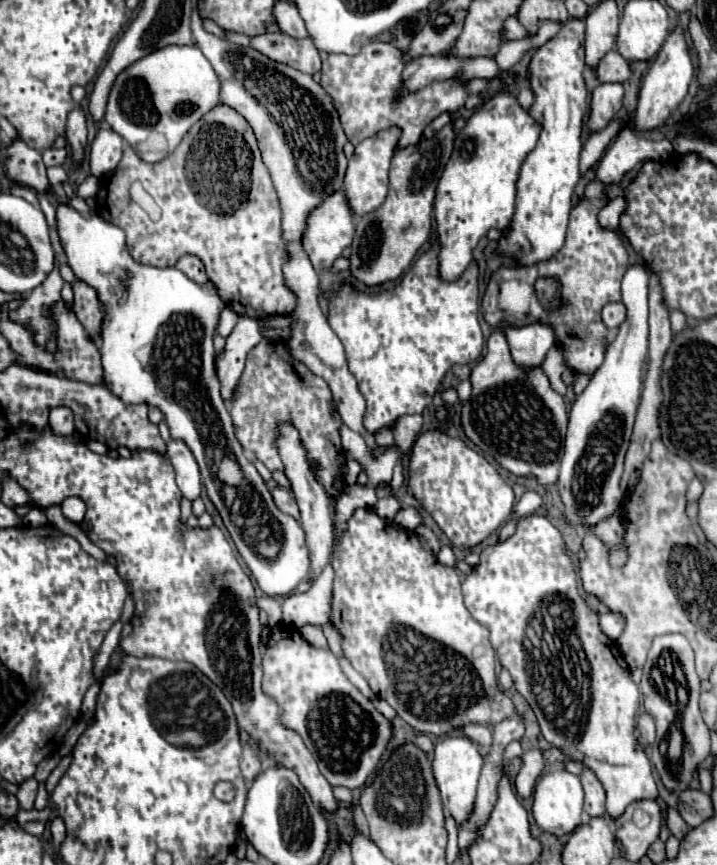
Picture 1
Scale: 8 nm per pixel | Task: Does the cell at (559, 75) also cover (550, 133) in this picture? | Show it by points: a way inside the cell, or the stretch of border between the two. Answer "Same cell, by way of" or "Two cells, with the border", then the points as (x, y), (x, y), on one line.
Same cell, by way of (556, 135)

